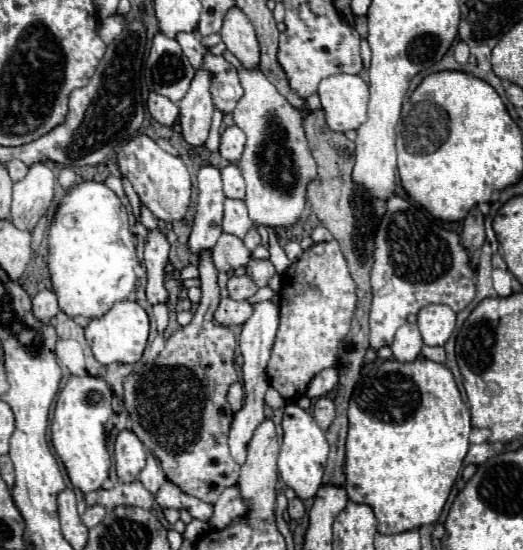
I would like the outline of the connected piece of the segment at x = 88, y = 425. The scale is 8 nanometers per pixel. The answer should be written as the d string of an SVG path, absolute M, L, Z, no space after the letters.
M70 377L58 395L52 417L52 445L60 455L68 477L76 489L90 493L102 487L110 473L110 455L106 449L106 421L112 417L112 387L100 377Z

